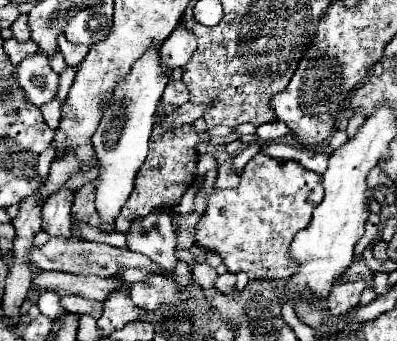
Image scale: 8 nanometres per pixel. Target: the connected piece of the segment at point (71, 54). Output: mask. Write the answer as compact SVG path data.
M59 34L57 44L59 44L59 50L61 50L63 56L65 56L67 66L79 66L79 64L83 62L83 58L87 56L87 52L89 52L87 46L79 46L79 44L67 42L67 38L65 38L63 34Z

